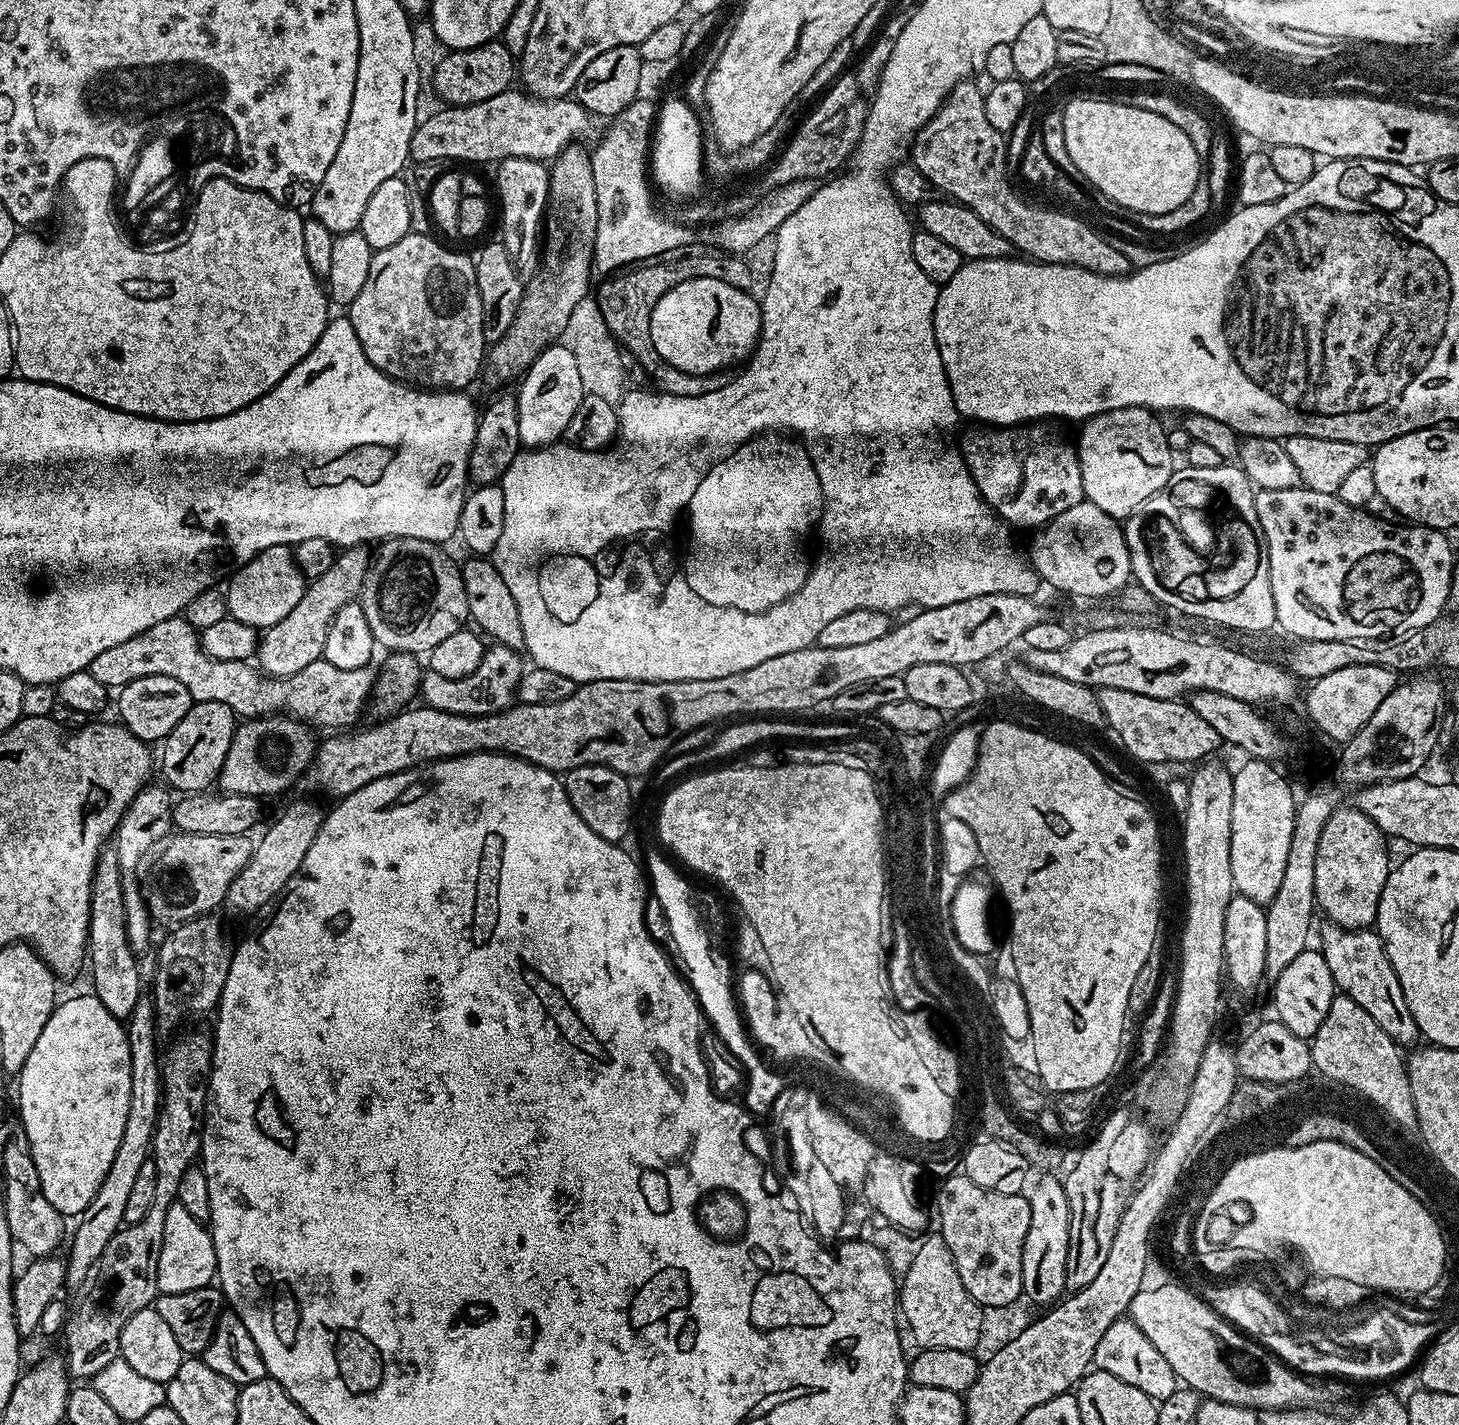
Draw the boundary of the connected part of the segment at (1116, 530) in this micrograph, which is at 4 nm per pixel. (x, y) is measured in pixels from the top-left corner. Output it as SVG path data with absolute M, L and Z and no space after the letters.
M1087 502L1070 506L1033 536L1030 563L1047 587L1049 584L1072 596L1112 598L1133 579L1121 521L1106 514L1106 510L1098 510L1098 506Z

